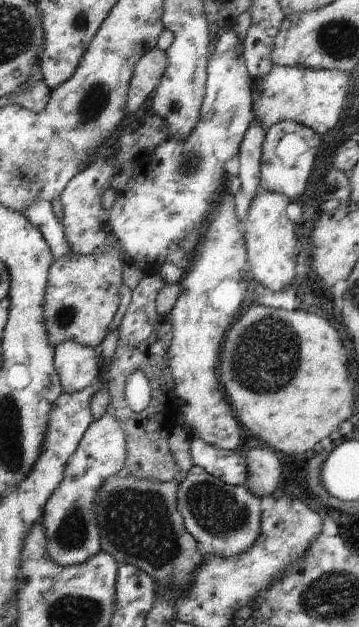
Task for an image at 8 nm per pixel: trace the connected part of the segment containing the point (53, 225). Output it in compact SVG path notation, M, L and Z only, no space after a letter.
M35 201L21 213L32 225L35 225L50 246L54 260L70 255L70 244L66 239L62 222L55 217L51 202Z

